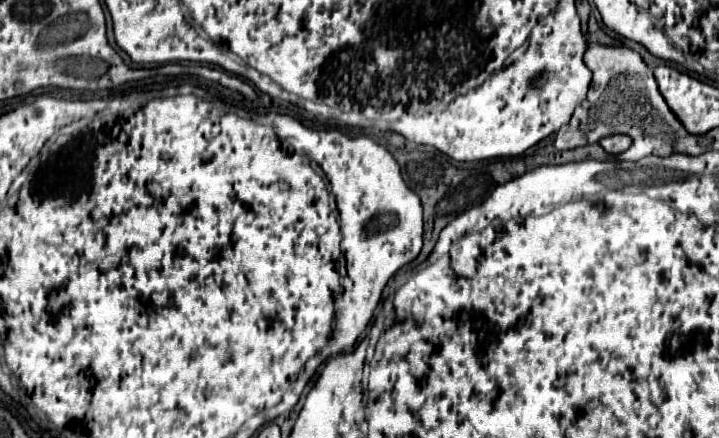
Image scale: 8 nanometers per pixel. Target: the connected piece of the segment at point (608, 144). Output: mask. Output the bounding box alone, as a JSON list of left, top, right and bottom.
[599,135,631,155]

